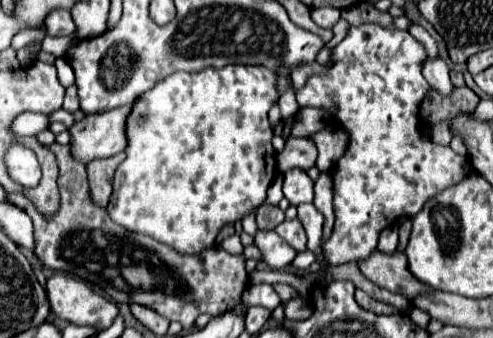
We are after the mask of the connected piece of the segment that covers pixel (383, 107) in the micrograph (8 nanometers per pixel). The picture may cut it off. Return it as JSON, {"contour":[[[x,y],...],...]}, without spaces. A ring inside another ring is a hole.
{"contour":[[[365,23],[351,27],[349,35],[333,49],[331,61],[327,63],[327,77],[313,75],[303,89],[295,91],[297,103],[301,107],[311,105],[333,109],[337,123],[349,133],[347,151],[331,171],[335,229],[331,239],[323,245],[323,259],[327,265],[367,259],[377,249],[377,237],[387,227],[387,221],[393,221],[401,215],[413,217],[421,211],[427,199],[463,179],[461,165],[465,157],[457,155],[449,146],[435,145],[433,141],[421,139],[419,133],[417,109],[429,89],[429,83],[421,75],[425,55],[425,47],[413,35],[409,35],[409,31]]]}

